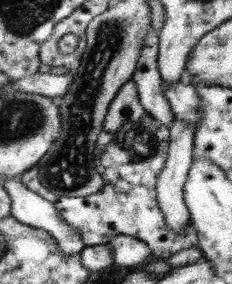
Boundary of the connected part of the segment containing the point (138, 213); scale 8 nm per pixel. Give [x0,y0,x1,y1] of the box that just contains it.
[19,78,198,259]

